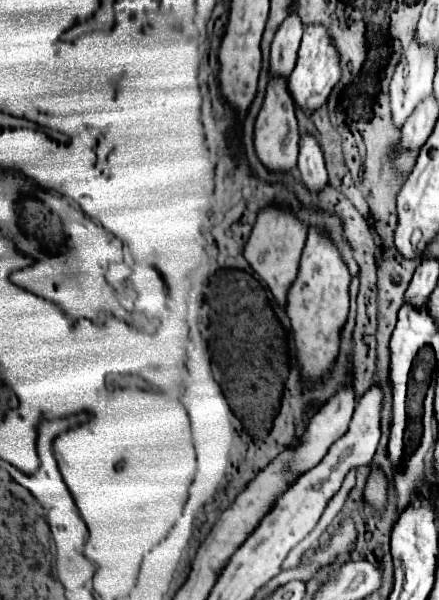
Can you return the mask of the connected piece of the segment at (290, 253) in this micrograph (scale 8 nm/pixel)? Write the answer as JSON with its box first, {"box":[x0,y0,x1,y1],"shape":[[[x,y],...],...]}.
{"box":[245,207,307,309],"shape":[[[267,207],[259,213],[253,233],[245,245],[245,259],[249,261],[253,271],[267,283],[269,291],[273,293],[281,309],[285,309],[289,285],[297,279],[305,237],[307,237],[307,227],[293,213],[279,207]]]}

